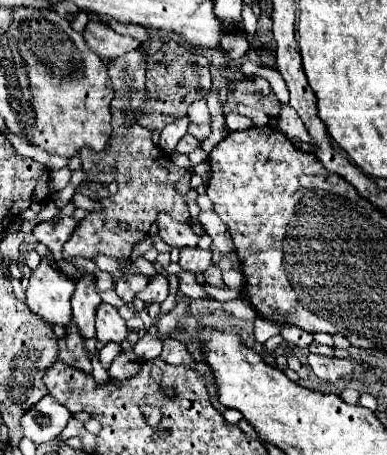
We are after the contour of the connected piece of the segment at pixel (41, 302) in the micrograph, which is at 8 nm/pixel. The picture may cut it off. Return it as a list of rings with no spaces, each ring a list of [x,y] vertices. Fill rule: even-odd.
[[[46,259],[32,271],[28,279],[26,305],[34,315],[40,315],[50,327],[68,327],[72,323],[70,297],[74,293],[74,283],[54,271]]]

